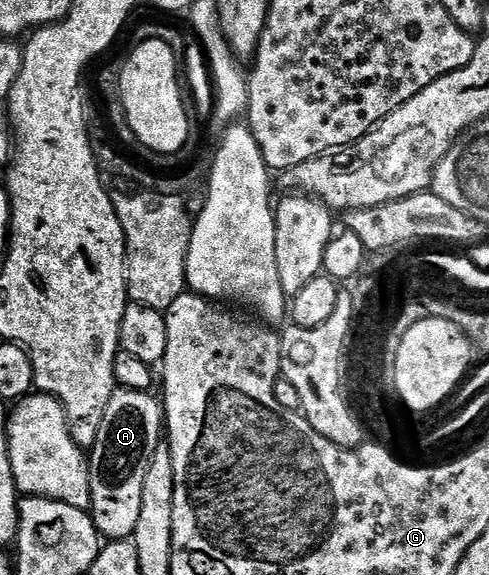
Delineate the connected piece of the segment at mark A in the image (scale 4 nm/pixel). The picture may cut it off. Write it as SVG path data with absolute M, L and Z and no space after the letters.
M115 389L112 400L108 400L108 412L104 412L104 424L100 424L96 444L88 454L92 480L89 513L99 535L106 540L129 539L136 528L136 520L140 520L140 495L144 492L144 476L148 476L148 464L156 448L164 442L164 406L152 395L144 390Z

